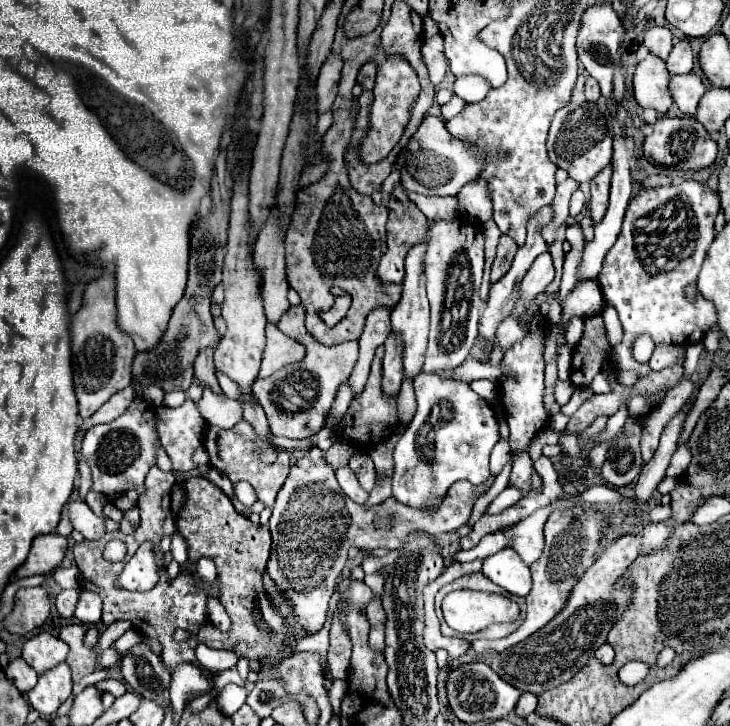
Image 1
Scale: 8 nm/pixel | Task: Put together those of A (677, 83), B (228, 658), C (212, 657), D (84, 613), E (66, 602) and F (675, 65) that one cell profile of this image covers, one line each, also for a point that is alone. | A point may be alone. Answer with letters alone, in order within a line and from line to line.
A
B C
D
E
F

